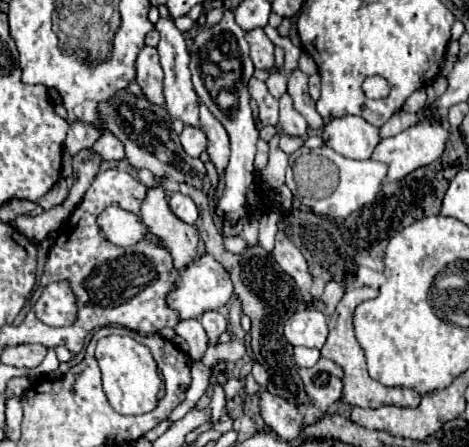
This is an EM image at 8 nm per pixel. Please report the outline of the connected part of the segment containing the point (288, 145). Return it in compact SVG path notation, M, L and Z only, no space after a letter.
M282 134L282 136L280 136L280 144L278 144L278 146L280 146L280 148L286 152L286 154L292 154L294 150L298 150L298 148L302 146L302 142L304 142L302 138L296 138L296 136L286 136L286 134Z

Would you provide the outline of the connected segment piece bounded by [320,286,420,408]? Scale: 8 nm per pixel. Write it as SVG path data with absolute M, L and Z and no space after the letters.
M354 288L354 290L348 290L346 296L342 296L342 300L338 302L334 314L330 316L330 322L328 322L328 328L330 328L330 334L328 334L326 344L322 346L322 356L336 362L342 370L344 370L344 388L342 388L342 402L344 404L350 404L350 406L360 406L360 408L378 408L378 406L402 406L402 408L416 408L420 404L420 394L416 390L408 390L408 388L388 388L388 386L382 386L380 382L372 380L368 376L368 370L366 370L366 358L364 358L364 350L360 348L356 336L354 336L354 326L352 326L352 312L354 308L364 302L364 300L370 300L370 298L376 298L378 290L374 288Z

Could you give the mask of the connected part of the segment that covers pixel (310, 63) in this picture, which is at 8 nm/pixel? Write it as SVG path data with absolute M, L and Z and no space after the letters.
M302 52L299 62L298 62L298 68L306 73L308 76L311 76L313 74L316 74L318 72L318 67L316 66L316 63L306 52Z

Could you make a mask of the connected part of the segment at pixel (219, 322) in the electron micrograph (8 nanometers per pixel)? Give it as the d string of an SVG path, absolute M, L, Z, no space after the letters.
M216 310L204 312L200 322L202 322L202 326L204 326L204 330L206 330L208 338L210 338L210 344L216 344L218 336L222 332L226 332L226 318L220 312L216 312Z

